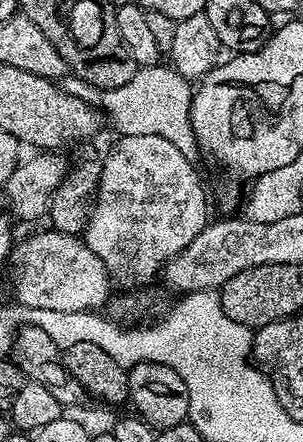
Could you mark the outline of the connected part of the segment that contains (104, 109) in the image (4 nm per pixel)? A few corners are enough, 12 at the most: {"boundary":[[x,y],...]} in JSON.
{"boundary":[[160,63],[129,83],[93,87],[57,84],[98,109],[116,134],[161,135],[192,159],[193,85]]}

